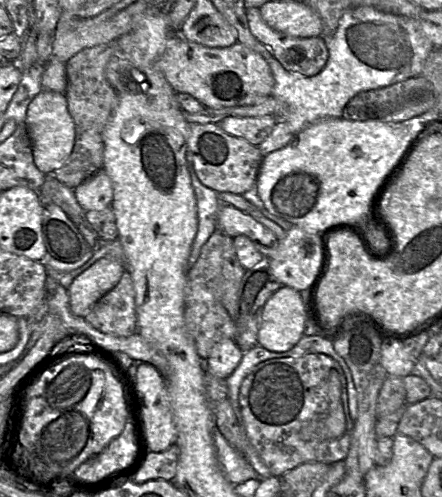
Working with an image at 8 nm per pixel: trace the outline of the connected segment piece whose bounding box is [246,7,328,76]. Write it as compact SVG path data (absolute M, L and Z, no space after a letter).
M248 8L246 17L251 33L287 71L315 76L326 65L328 49L322 37L296 38L278 32L265 23L258 8Z

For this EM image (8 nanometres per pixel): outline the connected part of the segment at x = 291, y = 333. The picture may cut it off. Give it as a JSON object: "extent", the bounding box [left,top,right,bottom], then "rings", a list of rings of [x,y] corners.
{"extent":[258,286,309,352],"rings":[[[282,286],[264,305],[258,345],[272,352],[286,352],[303,337],[309,310],[301,293]]]}

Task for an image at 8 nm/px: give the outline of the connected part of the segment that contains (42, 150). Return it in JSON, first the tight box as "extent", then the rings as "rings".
{"extent":[26,89,75,175],"rings":[[[42,89],[29,104],[26,126],[36,167],[45,175],[53,174],[67,160],[75,141],[75,127],[68,110],[66,93]]]}

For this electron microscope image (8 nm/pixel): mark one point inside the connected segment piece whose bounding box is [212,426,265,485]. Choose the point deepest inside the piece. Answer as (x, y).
(237, 469)

